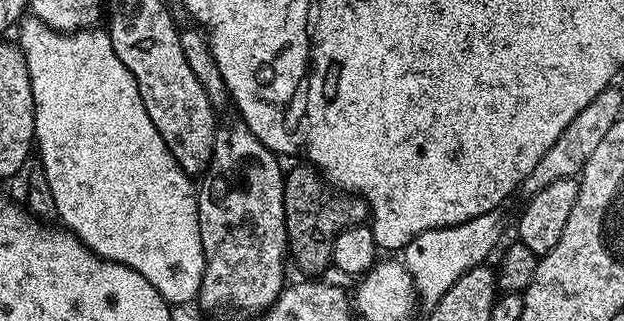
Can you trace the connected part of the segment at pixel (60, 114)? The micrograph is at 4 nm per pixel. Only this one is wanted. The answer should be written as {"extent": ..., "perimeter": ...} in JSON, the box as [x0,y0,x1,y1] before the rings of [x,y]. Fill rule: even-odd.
{"extent":[17,16,205,304],"perimeter":[[[27,16],[18,23],[19,38],[17,45],[22,50],[25,60],[29,64],[29,80],[33,84],[33,104],[35,105],[35,146],[37,147],[37,158],[41,163],[45,176],[49,180],[49,189],[53,192],[53,200],[57,200],[58,221],[66,229],[70,230],[81,239],[86,246],[98,256],[108,258],[122,266],[133,268],[133,272],[141,272],[157,292],[168,304],[175,302],[194,303],[199,296],[203,269],[205,268],[205,256],[201,248],[201,228],[197,216],[197,193],[196,183],[192,175],[186,174],[173,160],[169,148],[165,148],[165,140],[161,140],[161,132],[153,128],[153,120],[149,120],[149,112],[145,112],[145,104],[141,104],[141,92],[137,88],[137,80],[121,64],[121,56],[113,52],[113,40],[106,29],[90,28],[75,30],[71,33],[57,31],[46,26],[39,18]]]}

